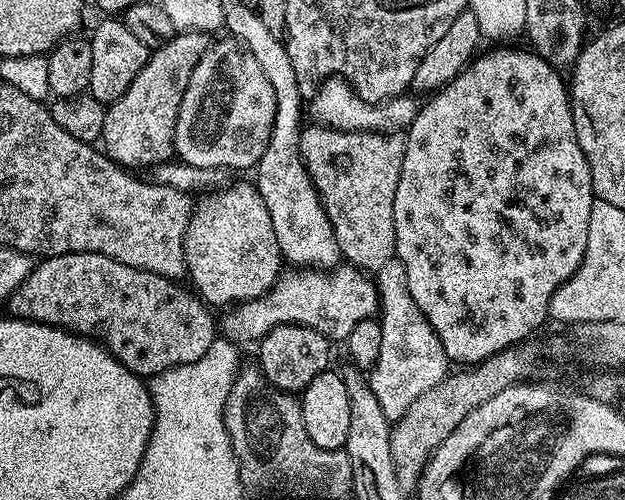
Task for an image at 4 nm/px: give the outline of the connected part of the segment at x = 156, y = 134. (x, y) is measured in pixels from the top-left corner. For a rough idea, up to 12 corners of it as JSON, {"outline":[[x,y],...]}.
{"outline":[[207,32],[151,50],[106,107],[100,143],[123,169],[175,158],[188,81]]}

